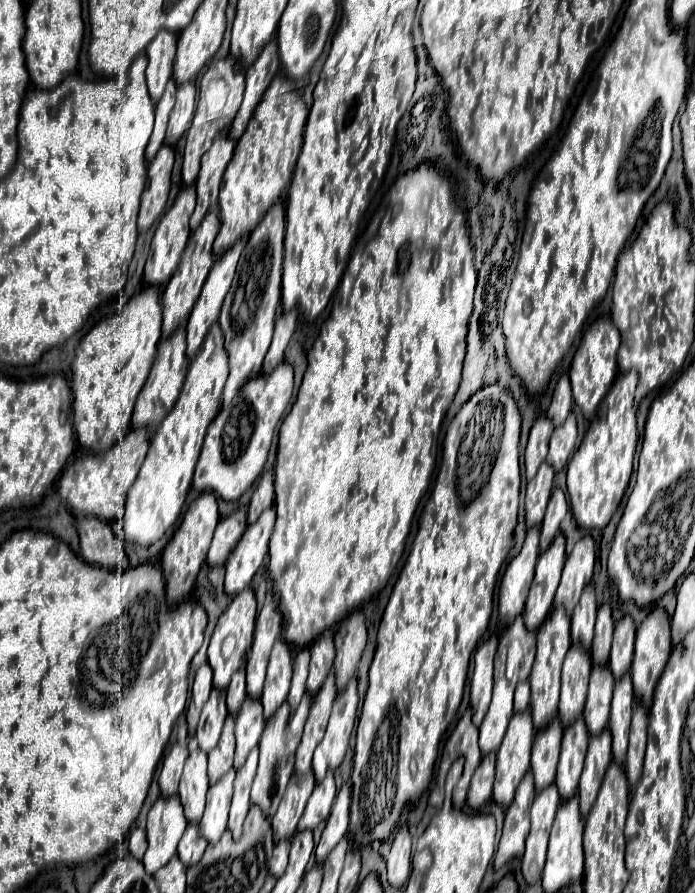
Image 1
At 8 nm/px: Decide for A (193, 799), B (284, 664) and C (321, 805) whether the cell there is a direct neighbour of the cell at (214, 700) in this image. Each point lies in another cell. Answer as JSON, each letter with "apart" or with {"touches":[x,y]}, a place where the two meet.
{"A":{"touches":[199,747]},"B":"apart","C":"apart"}

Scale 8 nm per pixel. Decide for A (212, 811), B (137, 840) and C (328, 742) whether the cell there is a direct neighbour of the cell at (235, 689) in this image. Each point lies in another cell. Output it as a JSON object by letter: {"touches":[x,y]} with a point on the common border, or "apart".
{"A":"apart","B":"apart","C":"apart"}

